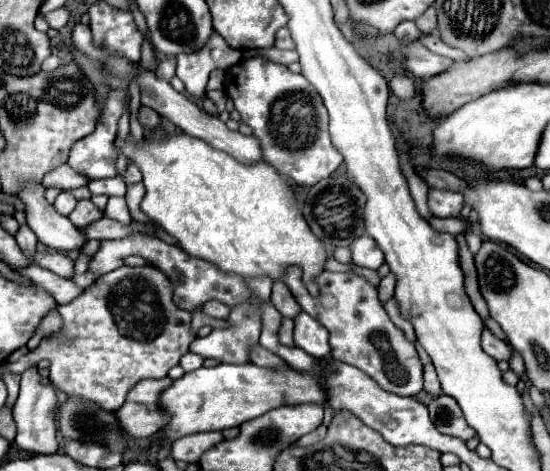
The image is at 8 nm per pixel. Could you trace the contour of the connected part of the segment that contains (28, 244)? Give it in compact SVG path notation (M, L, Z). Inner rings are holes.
M20 226L18 234L16 234L16 242L18 242L18 246L22 248L22 252L24 252L28 258L34 256L34 252L36 252L36 244L38 244L38 238L36 238L36 234L34 234L28 226Z

